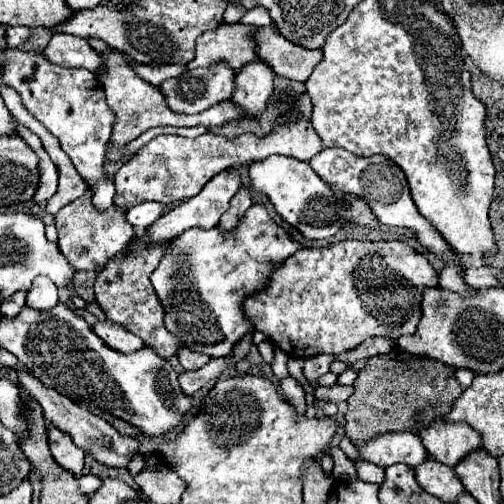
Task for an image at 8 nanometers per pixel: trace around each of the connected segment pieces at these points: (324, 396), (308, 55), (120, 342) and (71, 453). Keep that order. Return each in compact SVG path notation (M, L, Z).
M333 384L329 388L325 386L317 386L315 388L315 398L317 400L325 400L325 402L345 402L351 394L353 394L353 386L341 386L341 384Z
M273 26L253 30L253 40L257 58L265 62L275 74L289 80L307 82L323 58L321 50L309 50L289 42L287 38L281 38Z
M97 322L93 326L93 332L113 350L117 352L135 352L145 348L145 344L141 342L141 338L137 338L135 334L131 334L129 330L123 330L123 326L117 326L113 322Z
M47 424L47 436L49 436L49 450L57 464L61 464L65 470L73 470L73 474L81 474L83 470L83 458L85 452L75 446L71 436L67 432L61 432L53 424Z

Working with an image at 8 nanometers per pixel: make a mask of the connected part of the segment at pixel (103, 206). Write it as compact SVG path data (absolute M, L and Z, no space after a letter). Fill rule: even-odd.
M7 50L5 54L7 62L1 80L19 92L29 114L61 142L63 152L71 158L87 188L93 190L93 204L103 212L109 210L113 206L115 186L105 172L105 152L113 130L113 112L105 102L105 94L95 74L85 68L53 66L41 52Z

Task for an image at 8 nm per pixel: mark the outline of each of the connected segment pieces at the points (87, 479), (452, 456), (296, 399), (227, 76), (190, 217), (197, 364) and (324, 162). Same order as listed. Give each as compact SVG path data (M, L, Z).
M83 476L83 478L77 478L77 482L85 494L95 494L101 486L101 480L97 476Z
M435 420L423 432L421 440L429 454L447 466L457 466L467 454L481 450L481 434L467 424Z
M285 378L281 380L281 392L285 396L285 400L291 404L291 406L297 406L297 410L301 410L301 414L305 414L305 394L303 394L303 388L301 384L295 380L295 378Z
M219 64L219 66L211 66L211 68L187 70L177 78L169 78L169 80L161 82L159 90L165 96L169 110L173 110L177 114L197 114L197 112L211 108L213 104L229 100L231 92L233 92L233 80L235 80L235 72L231 72L225 64Z
M235 168L223 170L223 172L217 174L209 184L205 184L205 188L203 188L197 196L193 196L193 198L189 198L189 200L177 204L175 208L167 210L161 218L157 218L157 222L153 222L153 224L145 230L145 232L147 232L147 238L149 238L147 244L153 246L153 244L159 244L159 242L169 242L169 240L175 238L177 234L185 232L187 228L193 228L193 226L201 226L201 228L213 228L213 226L217 226L221 214L229 208L229 200L231 200L233 194L239 190L239 186L241 186L241 176L239 176L239 172L237 172Z
M179 350L179 362L185 370L199 370L201 366L205 366L211 358L205 358L205 354L193 354L191 350Z
M329 148L329 150L321 150L317 156L313 156L309 160L309 164L323 178L323 182L335 184L335 188L341 192L351 192L351 194L361 196L373 208L373 212L381 224L387 224L387 226L395 224L395 226L411 228L417 234L419 244L445 262L445 268L439 274L439 288L453 290L455 294L459 294L463 298L467 294L471 294L471 288L465 284L465 278L463 278L463 268L459 266L459 262L453 256L453 248L445 242L445 238L439 234L439 230L419 214L419 210L411 198L407 178L395 162L391 162L387 156L381 156L381 154L369 156L369 158L359 158L343 148Z

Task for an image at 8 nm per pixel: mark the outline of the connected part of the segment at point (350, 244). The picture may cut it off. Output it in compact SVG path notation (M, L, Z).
M343 240L337 244L331 244L327 248L303 248L297 250L293 256L289 256L279 268L273 270L271 274L271 282L265 290L249 296L245 300L245 312L249 318L253 318L255 330L263 332L271 342L275 342L283 352L288 356L301 356L301 358L309 358L309 356L317 356L317 354L331 354L331 356L341 356L353 348L357 348L359 344L363 344L367 338L371 336L387 336L397 340L399 336L405 334L415 334L417 330L417 322L421 318L421 296L423 290L429 286L437 286L437 272L433 270L433 266L429 264L429 260L415 252L411 246L403 244L403 242L359 242L359 240Z

